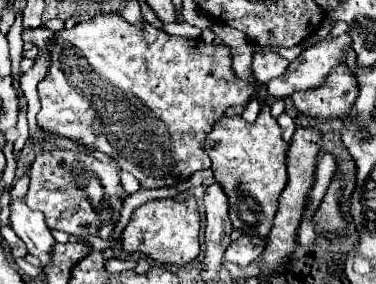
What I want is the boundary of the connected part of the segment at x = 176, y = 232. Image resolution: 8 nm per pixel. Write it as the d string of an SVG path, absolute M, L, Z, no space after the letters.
M194 196L186 200L160 198L138 206L132 212L128 226L122 232L124 252L140 252L152 256L160 264L188 264L198 256L198 232L200 232L200 212Z

